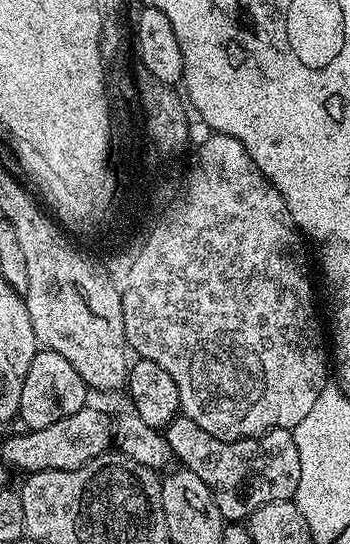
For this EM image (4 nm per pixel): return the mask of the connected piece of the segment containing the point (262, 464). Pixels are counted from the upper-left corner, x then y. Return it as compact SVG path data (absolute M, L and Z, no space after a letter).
M179 414L177 419L173 419L164 428L164 434L173 458L177 462L179 459L182 462L179 464L185 470L196 473L196 477L200 477L200 481L204 481L204 485L208 485L223 520L246 521L256 509L260 509L264 505L276 501L293 500L296 485L300 485L300 453L296 450L294 432L289 427L277 427L266 431L263 435L256 435L253 439L217 439L212 437L212 433L204 433L204 429L200 429L200 425L196 425L196 421Z

